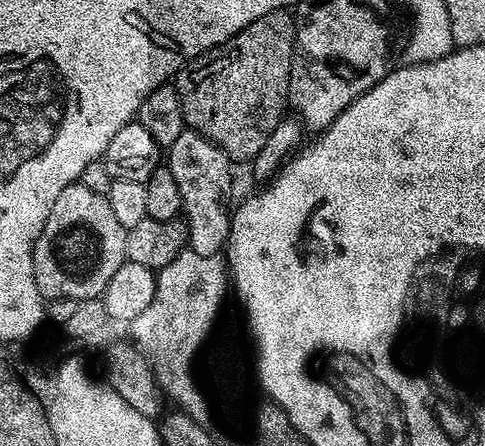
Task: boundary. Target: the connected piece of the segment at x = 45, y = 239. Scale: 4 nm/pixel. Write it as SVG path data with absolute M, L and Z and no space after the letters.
M79 181L62 189L62 193L58 193L58 201L54 201L50 209L50 217L46 217L46 225L42 225L42 233L32 247L37 292L48 301L100 299L106 285L110 285L110 277L114 277L114 273L118 273L120 266L126 262L127 237L128 232L118 225L105 196L86 189L86 185Z

